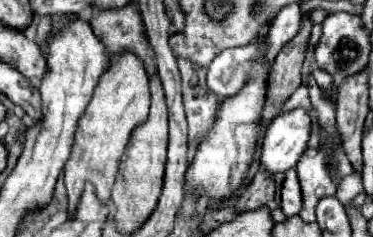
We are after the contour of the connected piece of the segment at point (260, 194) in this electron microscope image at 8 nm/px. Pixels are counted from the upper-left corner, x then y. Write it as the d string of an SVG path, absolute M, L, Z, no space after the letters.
M260 170L254 176L252 184L236 198L236 208L240 212L256 210L260 206L272 204L274 196L276 196L276 180L274 180L274 176L270 172L266 172L266 170Z

